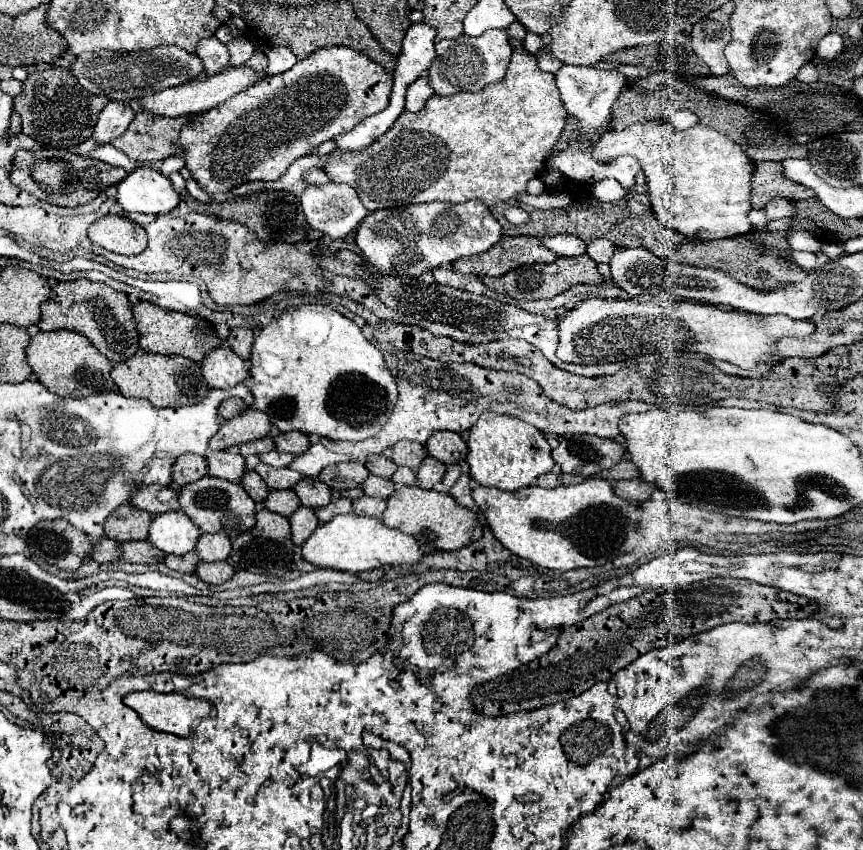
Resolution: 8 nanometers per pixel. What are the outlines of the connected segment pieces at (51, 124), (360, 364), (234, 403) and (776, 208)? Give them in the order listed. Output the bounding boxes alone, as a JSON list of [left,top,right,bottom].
[[14,66,108,148],[250,304,398,440],[218,398,248,420],[766,198,794,220]]

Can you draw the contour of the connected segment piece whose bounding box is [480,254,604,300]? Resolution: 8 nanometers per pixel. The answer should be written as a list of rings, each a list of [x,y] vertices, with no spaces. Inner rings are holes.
[[[560,256],[556,262],[552,264],[530,264],[530,266],[522,266],[516,268],[500,278],[490,278],[490,276],[482,276],[480,278],[488,288],[496,290],[496,292],[504,292],[510,298],[516,300],[540,300],[540,298],[554,298],[558,294],[562,294],[564,290],[568,290],[574,284],[602,284],[604,278],[598,272],[596,262],[588,256],[572,256],[572,258],[564,258]]]

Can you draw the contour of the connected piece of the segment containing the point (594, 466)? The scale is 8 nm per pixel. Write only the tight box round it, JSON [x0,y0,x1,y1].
[552,436,624,478]

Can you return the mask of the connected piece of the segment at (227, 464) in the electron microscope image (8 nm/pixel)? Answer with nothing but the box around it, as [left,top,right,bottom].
[206,450,246,482]

